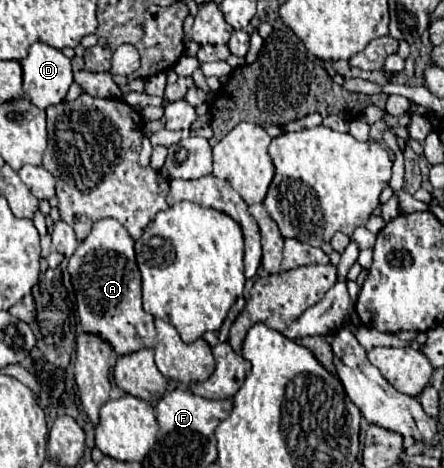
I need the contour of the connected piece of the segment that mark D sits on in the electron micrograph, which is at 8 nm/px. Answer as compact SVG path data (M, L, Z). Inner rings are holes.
M42 42L30 46L28 56L22 60L22 72L26 78L24 94L42 110L60 104L74 82L70 60Z

